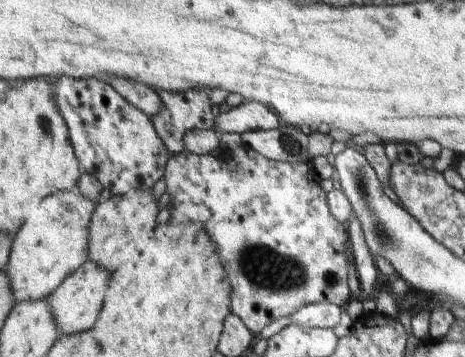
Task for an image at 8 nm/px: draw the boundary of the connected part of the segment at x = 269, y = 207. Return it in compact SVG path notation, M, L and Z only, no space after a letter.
M247 145L239 146L232 152L227 159L220 159L219 156L214 157L211 154L193 154L183 150L181 153L172 155L172 158L169 159L168 171L165 174L166 189L171 194L169 203L171 207L171 222L185 227L192 223L201 224L216 241L218 252L221 255L225 255L225 267L229 267L229 275L233 275L233 280L230 281L232 285L231 313L238 315L250 330L259 335L261 330L274 319L292 315L292 313L300 310L303 306L308 306L312 303L331 302L341 308L341 305L345 305L349 301L347 235L345 235L343 222L338 220L332 213L329 213L330 207L327 207L325 189L317 181L317 175L309 169L310 165L305 165L305 162L291 163L270 160Z

